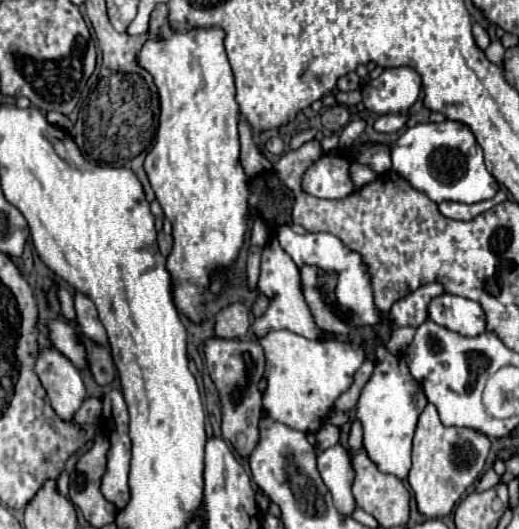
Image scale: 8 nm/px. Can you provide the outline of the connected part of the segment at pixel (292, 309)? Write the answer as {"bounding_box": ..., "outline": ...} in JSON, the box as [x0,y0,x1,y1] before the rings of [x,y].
{"bounding_box":[253,239,321,339],"outline":[[[269,239],[269,242],[263,248],[259,289],[265,289],[265,293],[273,293],[273,297],[277,297],[277,301],[273,301],[273,305],[269,305],[269,313],[265,313],[265,317],[255,319],[253,333],[257,337],[265,335],[269,329],[289,329],[289,331],[293,331],[297,335],[303,335],[307,339],[319,339],[321,331],[319,331],[313,315],[309,311],[309,305],[305,303],[305,297],[303,297],[301,279],[299,279],[299,267],[283,251],[283,247],[279,245],[277,239]]]}

